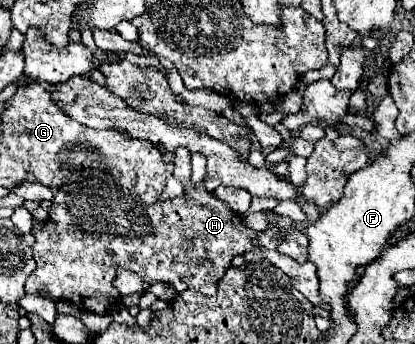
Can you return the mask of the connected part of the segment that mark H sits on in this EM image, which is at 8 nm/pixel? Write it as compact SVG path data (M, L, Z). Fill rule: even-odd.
M186 148L176 150L174 166L173 176L182 181L186 192L168 202L144 204L140 196L134 196L130 190L104 190L96 180L62 186L52 204L50 218L40 224L40 230L32 230L36 238L36 244L32 246L36 270L26 280L26 294L44 292L56 302L68 300L80 310L104 316L114 304L120 304L120 294L114 292L112 286L112 268L122 266L130 272L136 272L146 290L154 282L164 282L176 292L194 288L206 296L212 296L218 280L222 280L226 270L232 266L232 258L248 252L254 246L252 240L258 236L258 232L244 226L242 216L232 212L214 194L210 196L202 186L198 190L194 188L190 182L190 152Z

